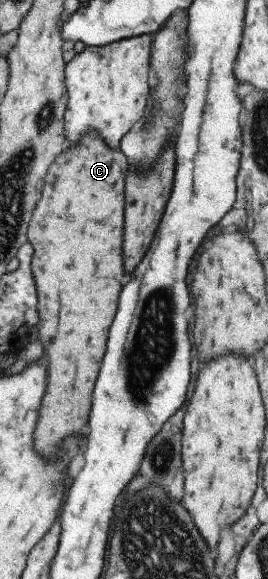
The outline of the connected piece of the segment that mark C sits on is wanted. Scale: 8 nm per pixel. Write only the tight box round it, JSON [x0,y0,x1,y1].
[26,131,127,456]

